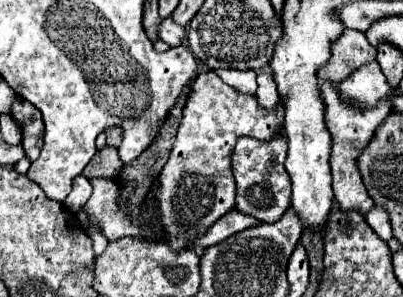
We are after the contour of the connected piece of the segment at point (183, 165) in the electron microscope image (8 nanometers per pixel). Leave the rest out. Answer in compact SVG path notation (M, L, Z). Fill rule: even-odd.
M202 72L192 86L192 94L184 106L182 122L176 134L174 148L162 174L158 176L158 188L154 192L154 200L158 202L160 222L162 222L162 238L152 238L156 232L148 226L148 232L142 232L144 242L164 242L172 250L184 250L194 244L194 240L210 230L210 226L220 220L224 214L234 210L234 176L230 168L230 156L234 150L234 142L238 136L254 136L254 138L270 138L276 130L282 130L282 104L278 102L276 110L262 110L254 96L246 96L226 82L214 72Z

